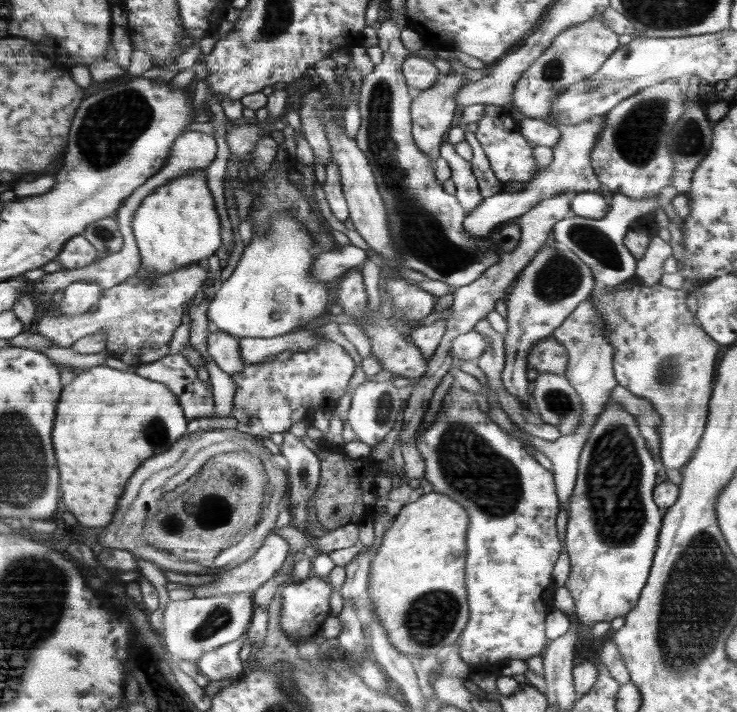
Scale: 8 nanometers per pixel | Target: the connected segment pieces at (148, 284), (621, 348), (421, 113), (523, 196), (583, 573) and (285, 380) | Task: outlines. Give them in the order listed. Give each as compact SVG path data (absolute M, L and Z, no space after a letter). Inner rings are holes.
M200 261L188 263L188 265L184 265L184 267L180 267L180 269L171 273L158 273L158 275L156 275L156 271L154 270L146 271L146 269L138 269L137 273L126 279L126 281L104 291L100 308L96 311L87 312L86 314L82 314L82 316L56 315L49 312L40 319L34 330L50 338L56 346L64 348L70 348L74 343L88 336L106 332L108 334L108 352L112 352L112 356L115 356L116 360L137 368L141 364L149 364L163 359L170 354L170 340L174 336L174 330L182 324L184 306L198 292L206 290L206 282L208 282L208 270L204 268L204 264Z
M635 275L626 281L628 284L623 284L622 290L616 292L596 284L586 301L592 301L596 309L602 311L602 317L606 321L604 331L608 341L612 343L612 348L615 348L614 369L619 386L629 390L636 398L650 401L656 412L661 415L659 456L664 471L682 470L690 463L706 431L707 417L710 415L712 380L720 346L696 321L691 299L686 291L668 288L661 283L655 287L644 286Z
M454 71L446 75L441 74L436 83L430 88L414 92L411 104L411 120L414 127L411 132L414 133L414 139L418 148L422 149L432 162L436 162L439 157L439 150L442 146L442 140L451 129L450 124L454 122L454 114L458 112L458 103L456 103L456 92L468 82Z
M606 115L593 116L576 125L558 125L560 139L551 149L553 150L552 163L546 165L544 171L536 175L528 185L518 192L506 192L500 190L490 198L483 198L482 203L472 212L468 212L463 221L464 231L474 237L488 236L492 230L504 222L512 222L519 216L526 215L528 211L547 199L566 193L569 195L581 193L582 191L600 192L600 185L595 169L592 168L592 150L595 148L596 140L600 139L606 124Z
M608 402L606 410L591 429L590 438L579 460L578 479L568 500L566 550L570 559L570 572L564 587L574 597L573 620L584 630L596 622L611 622L617 616L626 617L636 606L652 568L654 552L658 548L664 511L656 506L653 490L656 488L658 468L638 432L634 416L622 410L620 404Z
M320 339L306 352L289 353L262 365L246 365L240 373L232 373L236 384L233 406L255 418L269 433L284 433L301 421L311 422L318 410L334 410L338 398L346 394L355 370L354 360L341 345Z

